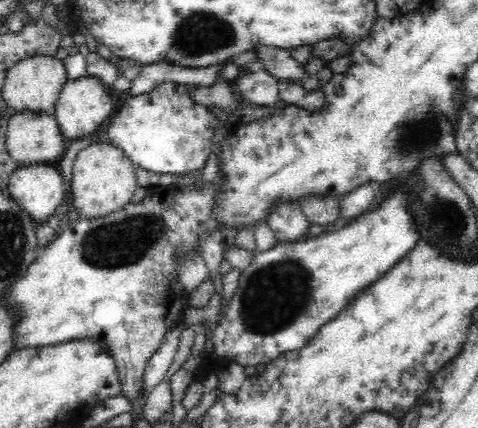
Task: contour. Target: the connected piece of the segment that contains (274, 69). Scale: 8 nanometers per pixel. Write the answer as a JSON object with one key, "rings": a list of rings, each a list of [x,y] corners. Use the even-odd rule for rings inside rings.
{"rings":[[[261,45],[254,48],[256,63],[278,81],[284,78],[297,80],[308,92],[322,88],[316,75],[305,73],[305,66],[296,61],[290,49]]]}

